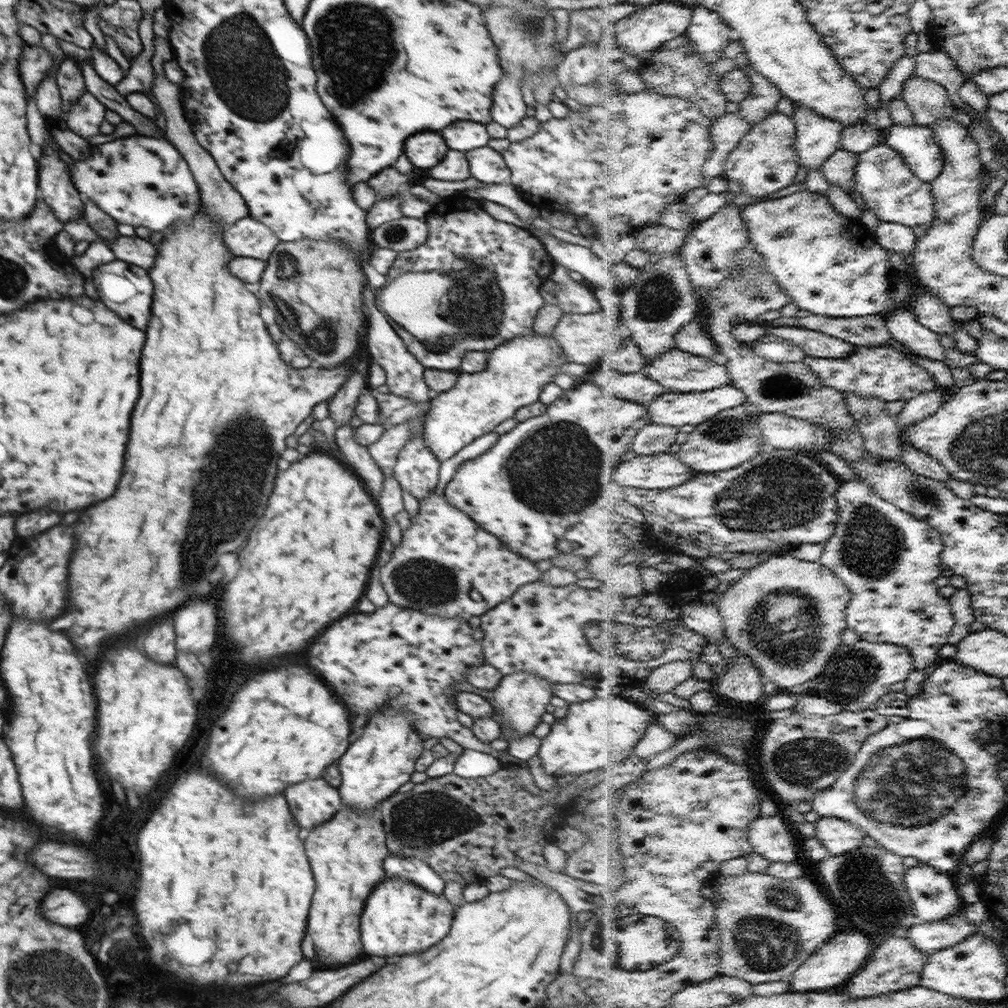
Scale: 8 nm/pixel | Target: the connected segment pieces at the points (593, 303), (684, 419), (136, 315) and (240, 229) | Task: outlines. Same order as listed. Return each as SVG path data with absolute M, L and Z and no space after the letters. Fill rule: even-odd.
M577 284L570 290L559 290L556 294L558 306L564 314L592 314L600 311L600 304L596 300L598 293L587 284Z
M734 384L702 393L666 392L649 406L652 423L682 427L693 424L696 428L710 418L716 418L722 411L747 405L747 394Z
M121 260L97 266L92 273L92 282L100 294L100 300L106 304L112 312L116 312L120 318L128 320L138 330L146 330L150 316L152 316L152 301L154 285L148 272L139 266L128 264Z
M246 216L222 233L223 245L236 257L267 261L281 240L268 226Z

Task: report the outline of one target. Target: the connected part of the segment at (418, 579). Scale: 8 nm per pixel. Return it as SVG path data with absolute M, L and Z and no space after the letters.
M436 490L432 491L426 498L420 500L418 514L411 518L411 525L402 531L402 542L395 546L394 552L390 555L390 561L380 567L380 578L384 590L389 596L389 602L402 606L421 610L427 615L442 615L442 618L460 617L461 620L469 620L474 615L484 615L487 610L493 609L496 605L508 600L521 586L539 580L542 572L535 566L532 561L523 558L510 550L506 543L498 540L493 534L486 532L480 525L476 524L467 514L452 506L444 496L436 494Z

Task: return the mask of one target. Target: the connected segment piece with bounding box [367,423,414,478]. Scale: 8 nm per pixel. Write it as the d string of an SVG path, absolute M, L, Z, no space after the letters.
M407 423L388 427L380 440L367 447L368 453L381 468L386 478L393 476L393 468L398 454L408 444L407 441L412 438L412 430L414 430L412 424Z

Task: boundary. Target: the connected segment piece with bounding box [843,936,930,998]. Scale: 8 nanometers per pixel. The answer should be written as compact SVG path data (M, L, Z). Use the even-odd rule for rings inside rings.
M887 936L879 949L875 951L868 965L857 973L854 978L843 988L854 998L872 998L882 996L899 990L908 990L921 985L924 970L929 965L929 954L916 947L914 941L907 938L898 938L898 936Z

